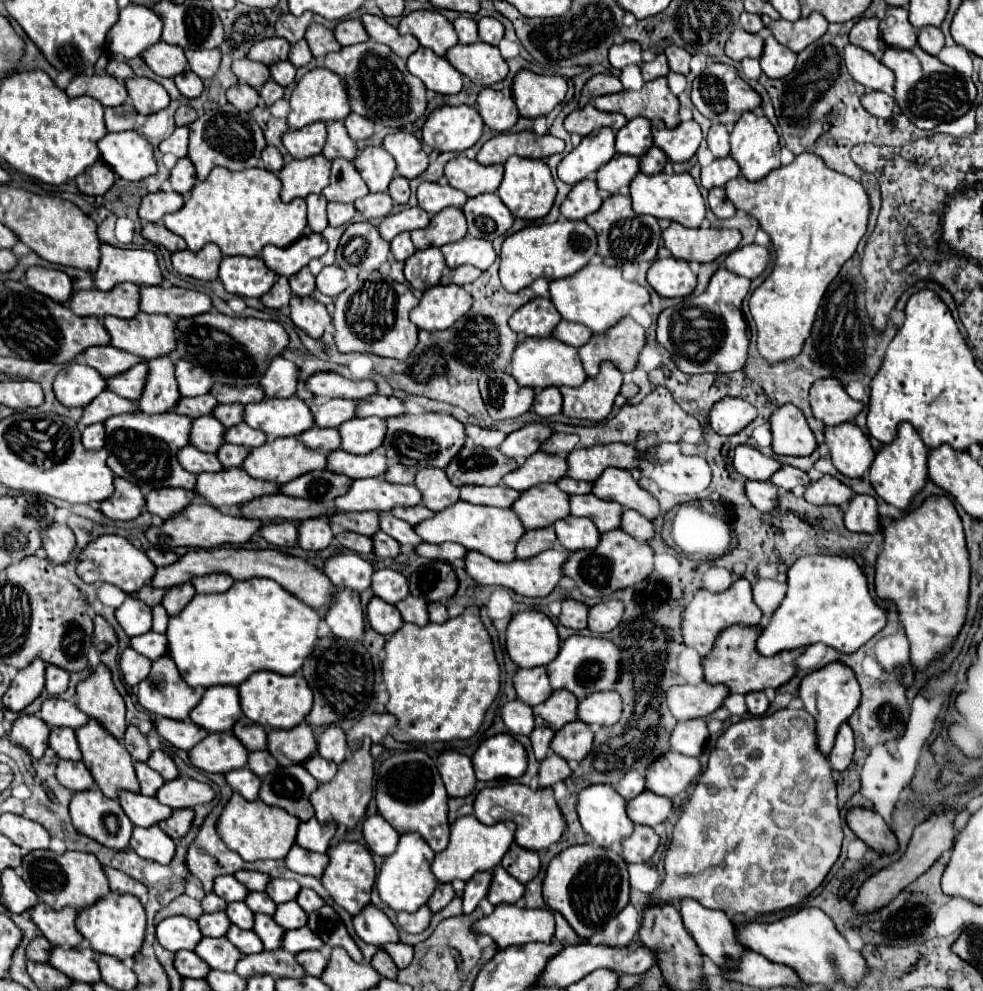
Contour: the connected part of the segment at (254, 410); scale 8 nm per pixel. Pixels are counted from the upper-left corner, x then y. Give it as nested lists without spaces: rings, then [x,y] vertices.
[[[299,397],[289,399],[263,399],[245,405],[245,423],[261,429],[269,439],[299,437],[313,427],[313,415]]]

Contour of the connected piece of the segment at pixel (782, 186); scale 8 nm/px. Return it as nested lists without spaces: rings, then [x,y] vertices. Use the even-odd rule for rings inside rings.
[[[801,153],[799,157],[795,157],[791,165],[773,169],[773,173],[769,173],[769,177],[761,181],[751,183],[739,175],[733,181],[729,181],[729,185],[725,185],[725,191],[727,191],[727,197],[735,203],[735,207],[753,215],[773,241],[773,249],[777,255],[775,269],[753,291],[749,299],[749,309],[757,325],[759,353],[769,363],[787,361],[795,357],[797,353],[801,353],[803,341],[811,333],[811,325],[813,325],[823,293],[827,291],[829,283],[837,277],[845,261],[853,257],[859,241],[863,239],[867,231],[867,223],[869,223],[869,213],[871,213],[869,197],[861,183],[837,171],[831,171],[827,165],[823,165],[821,157],[813,153]]]

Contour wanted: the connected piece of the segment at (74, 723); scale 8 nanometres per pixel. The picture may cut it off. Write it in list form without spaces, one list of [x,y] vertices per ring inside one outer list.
[[[59,697],[45,699],[39,715],[49,727],[79,729],[89,721],[89,717],[85,713],[81,713],[73,703],[65,701],[65,699],[59,699]]]

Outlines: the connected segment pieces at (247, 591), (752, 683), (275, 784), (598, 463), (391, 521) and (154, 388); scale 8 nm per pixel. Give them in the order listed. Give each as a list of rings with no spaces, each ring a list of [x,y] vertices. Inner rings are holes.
[[[271,579],[235,581],[229,591],[219,593],[219,595],[199,595],[199,593],[197,593],[197,595],[193,597],[193,601],[189,601],[189,605],[187,605],[181,613],[169,617],[169,625],[167,625],[167,631],[165,631],[165,635],[167,635],[167,653],[169,653],[169,657],[175,661],[175,665],[177,665],[177,669],[179,669],[183,681],[185,681],[187,685],[191,685],[191,687],[215,687],[215,685],[233,685],[233,687],[237,687],[237,685],[241,685],[251,673],[257,673],[257,671],[263,671],[263,669],[273,671],[273,673],[279,673],[279,675],[293,675],[293,673],[297,673],[297,671],[301,669],[305,657],[311,653],[311,649],[313,649],[313,645],[315,645],[315,641],[317,641],[319,621],[321,621],[321,615],[319,615],[315,609],[311,609],[309,605],[305,605],[303,601],[299,601],[297,597],[293,597],[289,591],[285,591],[281,585],[277,585],[277,583],[271,581]]]
[[[731,625],[725,631],[721,631],[713,643],[713,649],[703,659],[703,679],[709,685],[723,683],[731,693],[751,693],[751,691],[763,691],[767,687],[781,687],[795,675],[795,659],[801,655],[801,651],[781,651],[773,657],[763,657],[755,649],[755,641],[761,633],[761,627],[741,627]]]
[[[303,765],[279,767],[273,773],[261,777],[259,799],[267,805],[281,807],[301,821],[309,821],[315,811],[309,803],[309,795],[319,787],[315,777],[309,777]]]
[[[623,443],[597,445],[597,447],[577,447],[569,453],[569,477],[583,481],[597,481],[607,467],[621,469],[637,469],[637,461],[641,461],[641,453]]]
[[[379,513],[379,515],[381,515],[381,529],[387,535],[397,539],[401,545],[411,545],[411,547],[421,545],[421,537],[417,537],[417,533],[409,523],[393,517],[391,513]]]
[[[157,357],[147,361],[149,365],[149,377],[145,383],[143,397],[139,399],[139,409],[143,413],[155,415],[173,411],[173,405],[181,399],[181,393],[177,389],[177,381],[173,375],[173,363],[169,357]]]

